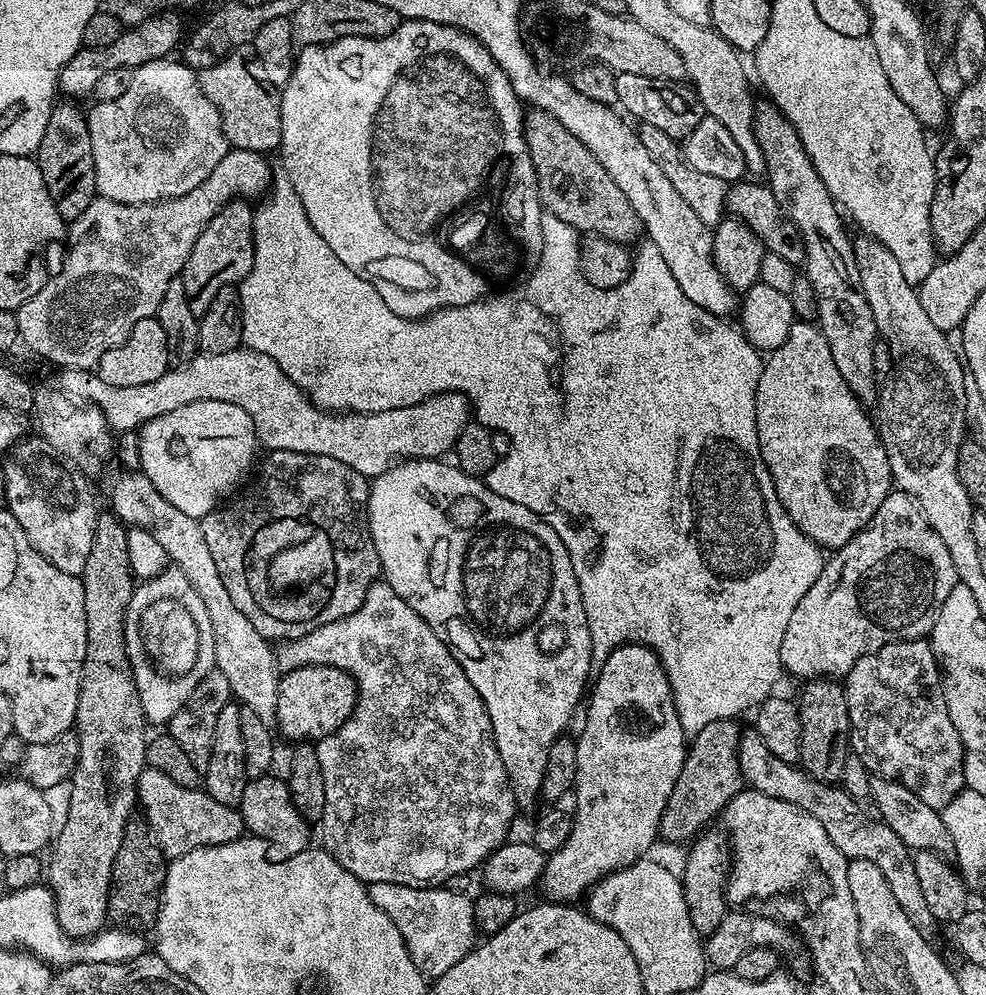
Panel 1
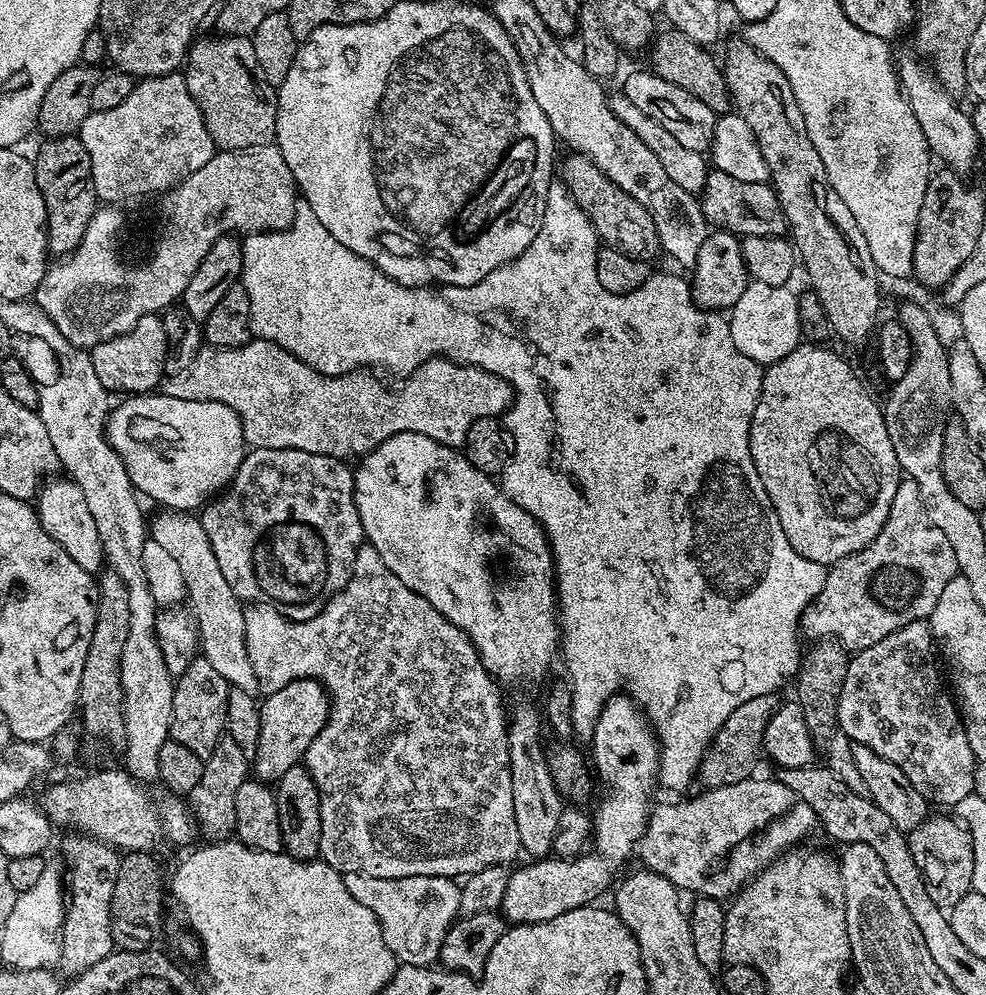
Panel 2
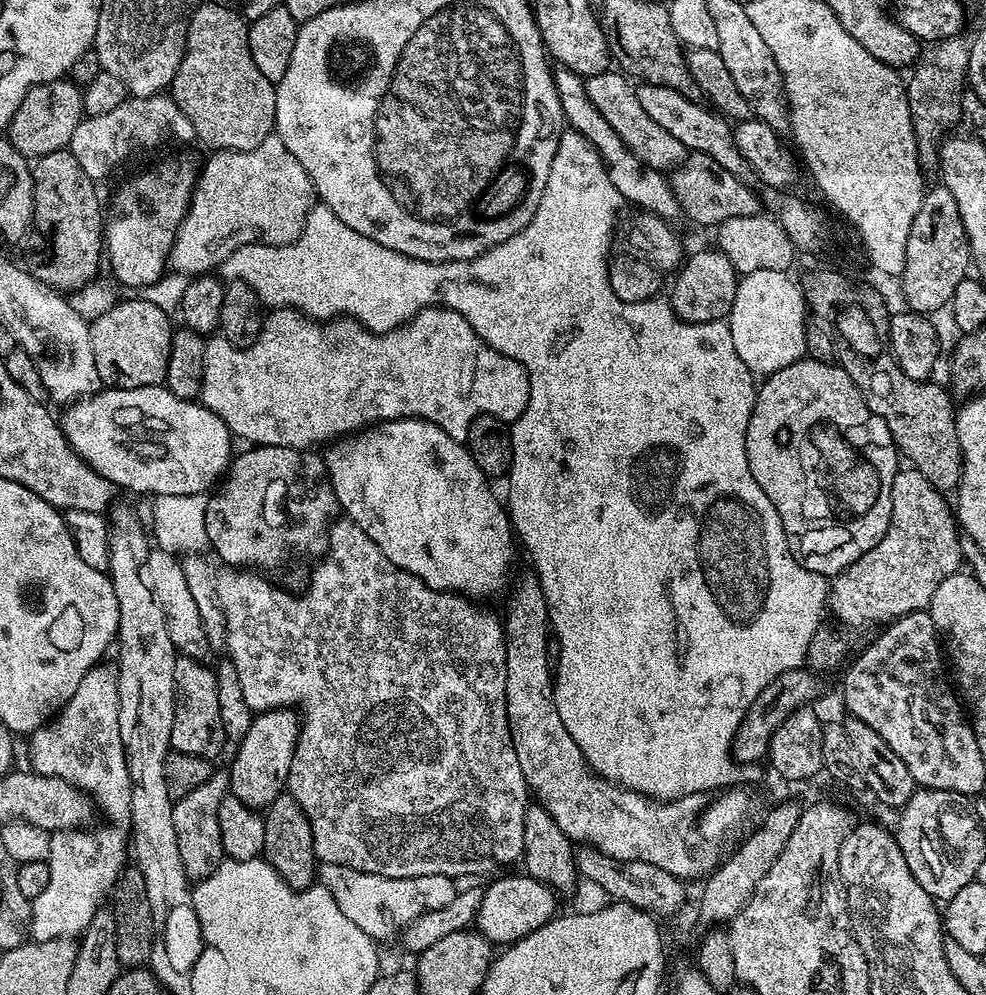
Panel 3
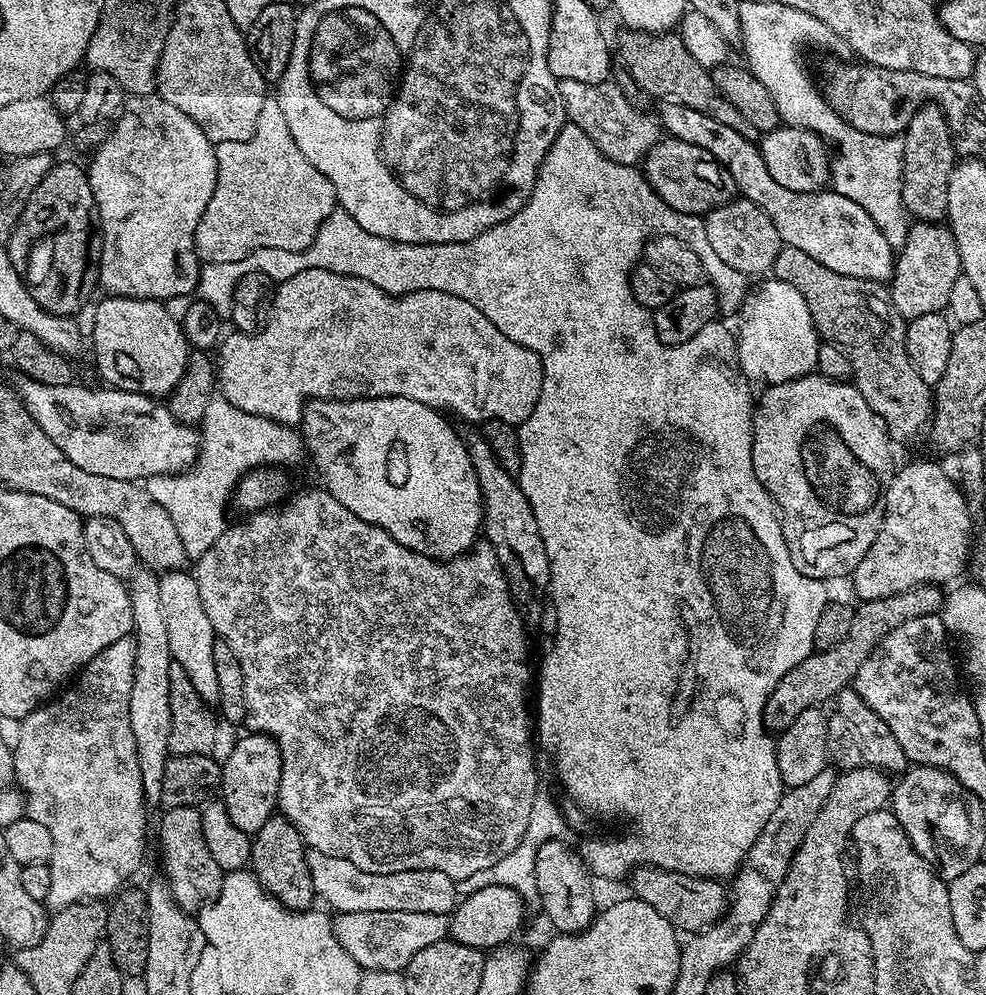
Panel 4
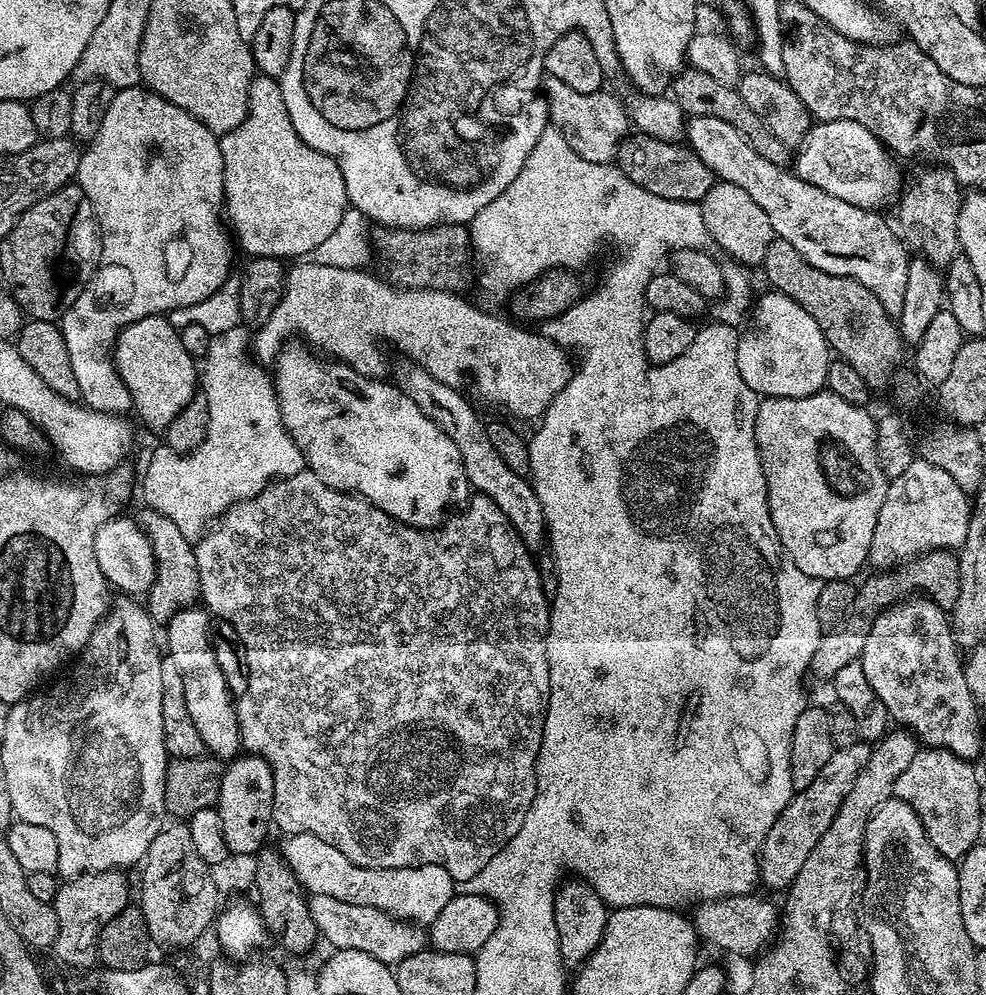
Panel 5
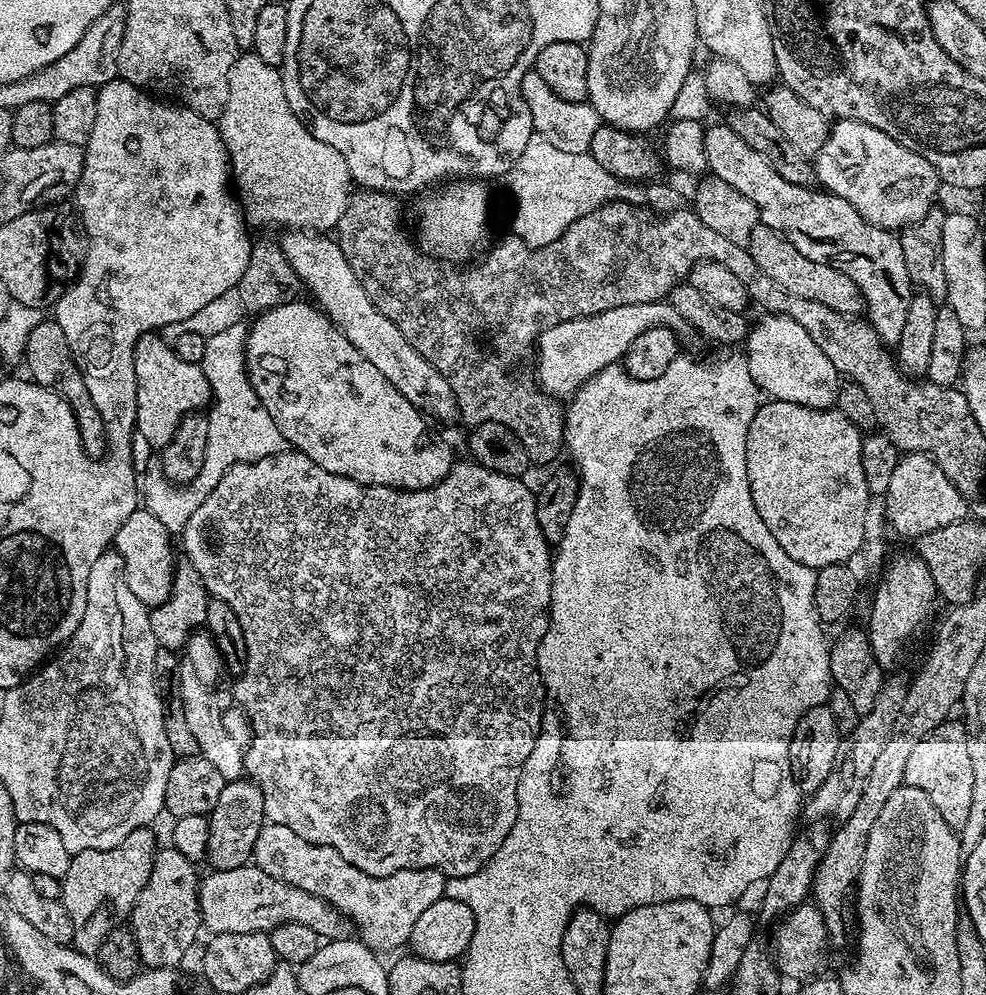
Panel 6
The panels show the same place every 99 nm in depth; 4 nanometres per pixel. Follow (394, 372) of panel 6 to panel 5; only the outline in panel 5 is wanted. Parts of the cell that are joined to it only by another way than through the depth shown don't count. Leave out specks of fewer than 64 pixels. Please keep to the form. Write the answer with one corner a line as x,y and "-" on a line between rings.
412,366
409,369
409,372
398,380
399,387
412,399
414,406
418,406
418,410
422,410
422,414
433,420
444,431
446,438
450,438
450,442
458,446
458,454
462,454
462,466
466,470
469,485
479,495
490,498
490,502
494,502
494,506
498,506
498,510
506,514
512,528
529,549
536,550
540,543
543,545
546,540
546,525
542,502
538,502
538,494
532,489
531,483
510,470
510,466
502,462
498,450
490,446
485,421
480,421
479,414
472,409
473,401
468,401
460,388
451,388
435,380
425,368

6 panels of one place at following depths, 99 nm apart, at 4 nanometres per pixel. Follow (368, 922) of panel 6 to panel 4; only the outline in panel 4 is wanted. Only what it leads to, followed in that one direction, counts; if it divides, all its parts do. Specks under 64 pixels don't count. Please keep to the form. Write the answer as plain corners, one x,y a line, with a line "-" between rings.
308,852
310,878
314,878
314,890
321,901
329,904
329,909
336,912
361,912
362,910
406,910
407,912
429,912
430,914
448,914
456,907
457,881
438,870
410,870
394,874
370,874
366,870
358,870
354,862
346,862
346,858
338,858
321,852

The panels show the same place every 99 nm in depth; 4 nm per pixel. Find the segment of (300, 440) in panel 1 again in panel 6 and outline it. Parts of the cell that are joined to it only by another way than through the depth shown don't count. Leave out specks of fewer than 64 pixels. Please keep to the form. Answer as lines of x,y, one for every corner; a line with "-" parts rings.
634,302
630,306
614,306
605,312
596,312
592,316
580,316
576,320
558,322
544,329
544,333
534,345
534,375
543,391
557,398
571,397
592,376
598,375
606,366
625,359
628,348
638,338
638,334
646,334
654,326
673,328
677,334
689,331
689,324
678,314
669,302

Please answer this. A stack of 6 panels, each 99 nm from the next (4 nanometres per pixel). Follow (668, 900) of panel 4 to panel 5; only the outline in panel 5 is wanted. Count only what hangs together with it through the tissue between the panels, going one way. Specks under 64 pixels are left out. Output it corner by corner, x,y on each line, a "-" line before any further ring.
756,895
727,896
697,903
696,913
691,913
690,916
692,925
696,927
697,937
704,939
705,936
710,943
717,944
728,952
737,952
740,956
755,957
763,953
773,943
781,927
782,916
777,905
775,908
770,901

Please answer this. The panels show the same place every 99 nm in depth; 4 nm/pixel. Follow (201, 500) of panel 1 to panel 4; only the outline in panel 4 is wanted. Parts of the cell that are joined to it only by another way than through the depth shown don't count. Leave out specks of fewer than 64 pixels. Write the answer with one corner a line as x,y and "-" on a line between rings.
20,376
17,381
14,384
16,395
23,400
26,410
32,415
34,422
38,422
38,426
42,426
42,430
46,433
46,438
51,438
54,441
54,446
58,446
58,450
62,450
62,454
66,454
66,458
70,458
70,462
74,462
74,466
78,466
82,470
87,470
89,474
102,474
102,478
147,482
151,476
170,476
191,468
196,463
197,456
200,455
199,431
195,427
178,422
174,418
174,414
170,414
168,407
163,403
157,402
153,397
143,396
141,392
127,392
121,388
109,388
107,386
99,386
100,388
96,389
83,388
79,382
70,384
43,384
37,380
31,380
29,376

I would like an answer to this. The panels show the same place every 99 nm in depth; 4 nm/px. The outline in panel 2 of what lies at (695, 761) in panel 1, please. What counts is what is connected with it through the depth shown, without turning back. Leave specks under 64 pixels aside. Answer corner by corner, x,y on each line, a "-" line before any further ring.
777,693
762,694
758,698
750,698
750,702
742,702
726,722
714,734
712,744
708,751
704,753
703,760
700,761
698,769
698,780
704,783
705,789
717,788
718,786
730,786
734,782
753,779
756,768
756,759
761,759
764,746
764,731
766,722
774,714
774,710
782,703
781,697

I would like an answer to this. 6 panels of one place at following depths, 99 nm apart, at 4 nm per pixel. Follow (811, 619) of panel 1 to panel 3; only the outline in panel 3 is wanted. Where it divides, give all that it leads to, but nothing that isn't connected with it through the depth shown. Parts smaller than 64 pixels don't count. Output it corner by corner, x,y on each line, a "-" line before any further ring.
908,466
905,467
906,470
904,472
903,470
897,471
896,477
894,478
894,486
892,487
892,513
890,514
890,526
886,530
886,534
882,534
882,538
879,540
878,543
874,547
872,547
870,550
866,550
866,554
862,554
862,558
858,558
858,562
854,562
852,565
850,565
846,570
842,570
838,573
838,575
831,577
830,580
830,612
832,615
832,612
837,621
839,623
843,624
845,628
849,630
855,630
855,628
864,628
867,626
867,624
880,624
879,626
887,625
889,622
893,620
899,620
902,616
908,616
911,612
919,612
921,610
927,609
928,603
930,602
930,598
934,594
934,590
938,590
938,585
944,581
945,578
950,578
950,574
954,574
955,572
961,571
962,568
962,553
960,551
960,541
962,539
961,533
958,531
958,523
957,518
954,515
953,509
950,507
948,509
948,504
946,501
945,493
939,492
929,480
927,480
926,477
921,474
921,472
917,472
915,468

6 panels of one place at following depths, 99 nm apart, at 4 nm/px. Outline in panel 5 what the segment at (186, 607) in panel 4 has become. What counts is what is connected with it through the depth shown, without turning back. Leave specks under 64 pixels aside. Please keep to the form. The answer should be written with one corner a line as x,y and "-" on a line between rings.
200,606
183,608
168,620
166,631
166,655
174,658
182,674
182,683
186,689
186,710
190,718
194,718
194,726
202,737
205,749
225,762
231,761
242,752
240,723
234,697
226,686
226,678
222,678
222,666
218,666
218,658
214,658
209,613

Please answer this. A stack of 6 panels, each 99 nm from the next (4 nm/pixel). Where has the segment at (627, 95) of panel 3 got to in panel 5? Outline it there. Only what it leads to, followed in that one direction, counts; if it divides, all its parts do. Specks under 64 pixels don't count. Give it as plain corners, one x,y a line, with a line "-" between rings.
545,75
542,81
542,95
548,101
548,118
551,127
558,129
566,142
586,162
611,164
624,137
630,132
630,117
623,103
619,104
608,90
594,94
578,94
578,90
565,86
558,78

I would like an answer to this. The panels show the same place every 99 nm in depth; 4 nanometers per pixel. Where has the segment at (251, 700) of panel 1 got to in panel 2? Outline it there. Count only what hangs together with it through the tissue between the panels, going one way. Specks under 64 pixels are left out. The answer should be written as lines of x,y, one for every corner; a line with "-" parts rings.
160,510
153,520
151,517
150,539
164,547
182,569
188,591
186,604
196,621
202,659
210,662
210,666
214,666
231,687
255,693
254,666
250,666
250,654
246,650
245,605
236,597
234,590
230,590
230,582
226,582
222,569
218,567
218,560
199,519
175,510

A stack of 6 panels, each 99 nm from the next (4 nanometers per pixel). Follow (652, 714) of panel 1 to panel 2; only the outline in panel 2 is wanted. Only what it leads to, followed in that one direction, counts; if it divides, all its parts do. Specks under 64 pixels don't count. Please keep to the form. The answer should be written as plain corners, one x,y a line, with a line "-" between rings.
611,696
600,709
590,747
591,767
599,783
600,780
604,783
600,801
592,816
596,852
585,851
573,860
536,858
528,862
532,864
525,868
513,871
509,875
506,894
499,907
509,925
550,922
550,918
558,918
558,914
566,914
566,910
589,907
593,902
599,901
596,899
608,887
613,887
614,881
621,875
620,867
631,856
633,859
637,851
648,825
648,816
654,807
652,791
658,788
660,774
660,742
652,731
652,724
643,708
631,696

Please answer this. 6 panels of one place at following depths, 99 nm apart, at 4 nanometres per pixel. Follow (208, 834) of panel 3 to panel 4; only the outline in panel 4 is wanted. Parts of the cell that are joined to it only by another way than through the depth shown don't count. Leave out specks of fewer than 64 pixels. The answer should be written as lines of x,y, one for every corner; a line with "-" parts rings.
169,808
160,820
160,860
164,863
164,876
176,904
189,914
216,899
224,886
225,873
206,847
202,838
200,808

